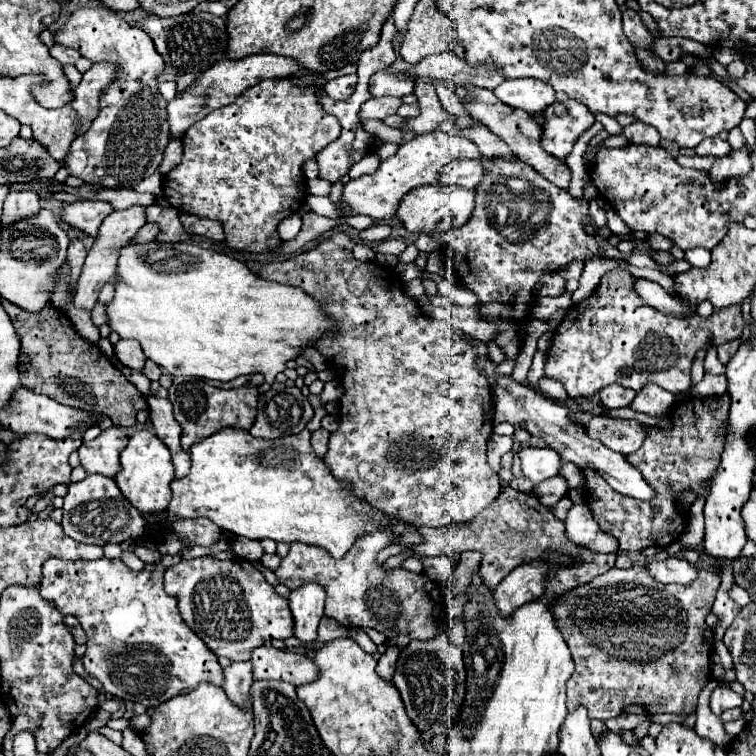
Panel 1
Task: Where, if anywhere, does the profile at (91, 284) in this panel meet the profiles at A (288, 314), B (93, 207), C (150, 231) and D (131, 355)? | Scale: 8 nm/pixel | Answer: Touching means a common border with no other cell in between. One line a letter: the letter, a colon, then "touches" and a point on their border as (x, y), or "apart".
A: touches (117, 257)
B: touches (102, 221)
C: touches (138, 230)
D: apart

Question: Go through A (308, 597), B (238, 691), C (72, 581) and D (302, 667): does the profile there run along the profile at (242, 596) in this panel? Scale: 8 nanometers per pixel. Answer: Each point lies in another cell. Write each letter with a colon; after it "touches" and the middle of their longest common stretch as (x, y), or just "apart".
A: touches (292, 615)
B: touches (240, 660)
C: touches (183, 619)
D: touches (253, 649)

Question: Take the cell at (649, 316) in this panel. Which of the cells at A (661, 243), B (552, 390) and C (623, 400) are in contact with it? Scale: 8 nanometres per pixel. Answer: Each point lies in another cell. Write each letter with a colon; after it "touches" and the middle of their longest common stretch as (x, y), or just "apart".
A: apart
B: touches (560, 383)
C: touches (620, 385)

